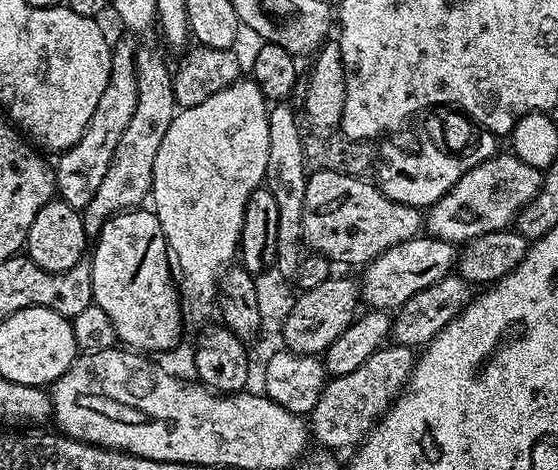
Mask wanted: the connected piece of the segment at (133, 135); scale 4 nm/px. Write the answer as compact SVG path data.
M156 49L135 50L136 82L138 83L138 103L134 107L134 115L130 115L130 124L118 148L114 151L114 159L110 159L110 171L106 171L106 179L98 191L94 191L94 199L82 211L86 218L89 234L99 234L104 222L118 213L127 213L130 209L143 206L149 200L154 175L154 158L158 156L158 147L162 147L170 123L176 117L178 106L174 95L174 73L164 62L164 57Z

